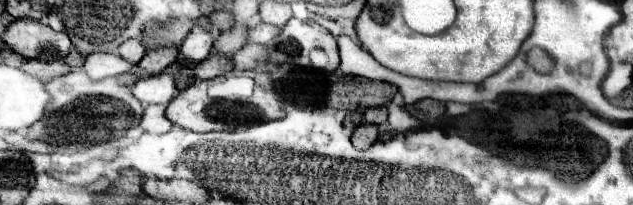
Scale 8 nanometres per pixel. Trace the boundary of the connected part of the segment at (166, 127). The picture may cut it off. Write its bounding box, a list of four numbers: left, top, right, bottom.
[141,106,171,134]

